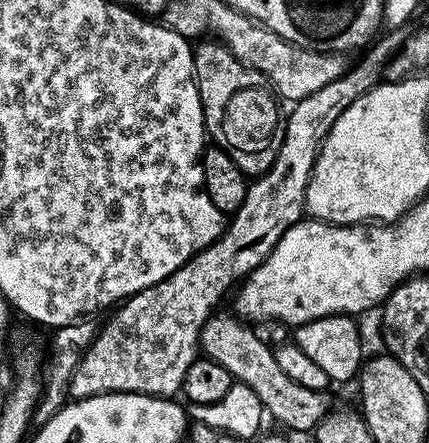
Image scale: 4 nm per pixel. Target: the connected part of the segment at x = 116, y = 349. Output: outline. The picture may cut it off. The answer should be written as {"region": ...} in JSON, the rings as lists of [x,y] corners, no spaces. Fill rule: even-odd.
{"region":[[[392,29],[387,33],[389,35],[382,36],[383,34],[381,34],[363,52],[365,55],[357,61],[356,65],[345,70],[342,77],[338,77],[338,81],[330,81],[330,85],[322,85],[322,89],[318,89],[318,93],[310,93],[310,97],[295,100],[291,104],[292,112],[289,115],[287,112],[286,118],[283,120],[284,136],[280,142],[278,157],[274,157],[274,165],[270,165],[270,169],[265,175],[255,176],[249,182],[246,201],[242,201],[242,205],[227,220],[220,238],[211,243],[205,251],[199,251],[193,259],[188,259],[186,265],[182,265],[177,271],[170,273],[170,277],[158,281],[158,285],[150,285],[150,289],[142,289],[138,293],[134,293],[111,312],[113,315],[105,321],[104,327],[102,323],[96,336],[92,338],[92,343],[86,349],[74,377],[70,377],[68,394],[73,400],[115,391],[161,397],[176,397],[181,394],[186,369],[190,369],[190,365],[196,360],[200,351],[202,329],[206,325],[206,321],[211,319],[219,308],[216,306],[219,305],[220,298],[228,290],[231,292],[237,286],[238,281],[243,280],[252,272],[253,267],[262,265],[262,261],[266,261],[268,252],[280,240],[282,233],[286,233],[286,229],[290,229],[305,218],[304,202],[306,201],[308,182],[312,176],[312,169],[316,164],[318,153],[322,149],[334,121],[350,105],[354,105],[354,101],[358,101],[358,97],[365,95],[371,87],[380,86],[384,79],[386,65],[392,60],[397,49],[403,47],[409,36],[409,32],[404,29]]]}

